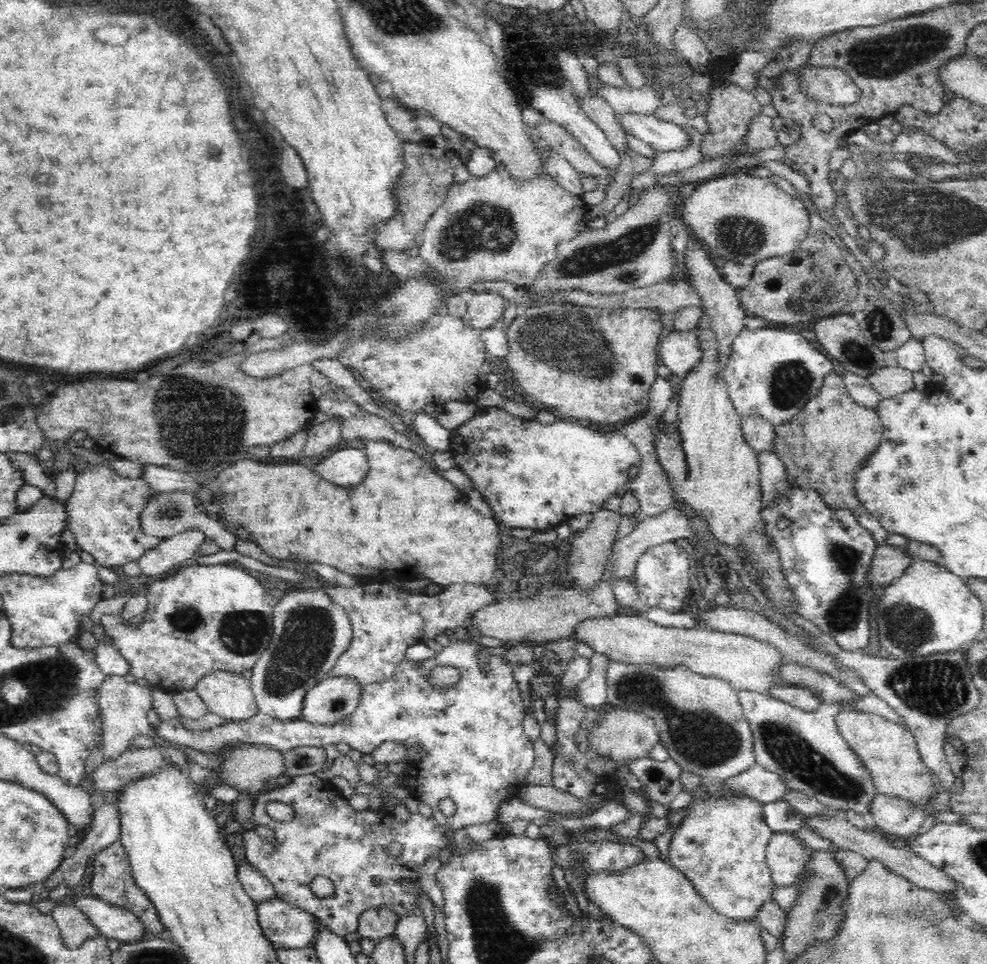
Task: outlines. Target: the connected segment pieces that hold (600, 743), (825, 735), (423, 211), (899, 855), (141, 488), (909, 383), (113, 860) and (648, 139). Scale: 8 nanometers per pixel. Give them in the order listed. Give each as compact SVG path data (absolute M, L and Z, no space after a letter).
M612 710L604 716L602 724L592 730L590 734L590 752L606 754L622 766L630 758L644 758L650 754L652 748L661 744L660 733L656 723L644 713L633 710Z
M748 690L737 692L744 713L754 735L756 762L766 770L779 774L789 788L814 797L826 806L844 810L855 810L868 817L870 802L876 787L868 775L868 769L852 754L848 743L836 726L836 714L842 709L878 713L900 726L906 727L904 719L878 696L858 697L848 706L841 702L822 703L814 712L806 712L790 704Z
M429 141L405 142L403 147L405 169L394 183L394 196L397 197L398 213L404 217L404 226L415 236L415 246L419 247L423 241L424 226L443 204L450 186L468 180L471 173L455 150L438 148Z
M844 813L836 815L835 817L826 817L826 815L812 818L807 817L807 824L809 824L809 827L816 831L818 835L830 839L835 848L848 849L862 854L866 859L880 861L884 863L884 866L887 866L888 869L895 871L896 874L903 875L904 878L907 878L908 881L920 888L937 893L947 892L948 894L956 890L956 883L952 881L946 873L914 854L909 847L896 847L895 844L890 843L887 837L880 831L868 832L868 830L857 828L857 826L854 826L846 819Z
M108 464L92 466L82 474L78 472L73 493L63 502L67 528L75 535L78 547L92 555L98 566L123 566L139 561L146 551L156 548L162 541L147 536L140 527L140 511L154 493L142 477L122 478L108 468Z
M900 365L884 366L872 371L866 378L868 382L871 382L876 392L880 393L883 399L887 399L914 389L912 373Z
M120 839L112 846L93 856L93 865L94 870L90 888L95 898L106 902L108 905L120 907L120 909L126 909L134 913L142 921L147 936L156 935L165 929L157 913L157 908L152 904L149 896L136 884L130 861L128 861L128 856L126 856L126 851L124 851Z
M615 114L624 132L650 145L657 152L680 151L690 145L688 132L676 124L648 114Z

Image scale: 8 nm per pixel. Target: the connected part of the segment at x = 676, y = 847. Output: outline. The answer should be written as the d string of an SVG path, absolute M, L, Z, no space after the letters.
M722 783L714 794L704 788L694 792L684 811L686 814L669 843L669 863L691 879L700 897L718 914L735 920L757 921L762 905L773 900L775 888L766 856L767 844L775 833L766 824L763 801L725 788Z

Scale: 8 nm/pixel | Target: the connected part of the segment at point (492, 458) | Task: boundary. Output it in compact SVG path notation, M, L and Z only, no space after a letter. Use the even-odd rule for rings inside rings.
M502 407L482 409L470 422L452 431L450 452L457 466L472 478L474 488L484 494L494 516L507 527L544 531L555 528L576 514L599 511L604 500L617 495L617 491L627 486L630 466L641 464L636 447L622 432L594 432L590 425L571 419L557 419L553 424L544 425L535 418L510 415ZM496 446L506 446L506 454L497 454Z

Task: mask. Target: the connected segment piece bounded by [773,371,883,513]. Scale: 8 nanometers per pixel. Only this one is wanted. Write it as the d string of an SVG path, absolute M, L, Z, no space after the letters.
M832 371L824 377L819 393L805 403L805 407L792 422L781 423L775 427L773 450L784 463L786 476L794 488L817 490L831 507L858 513L862 506L854 488L854 475L861 469L862 463L880 446L882 437L883 424L877 411L854 402L848 394L842 376Z

